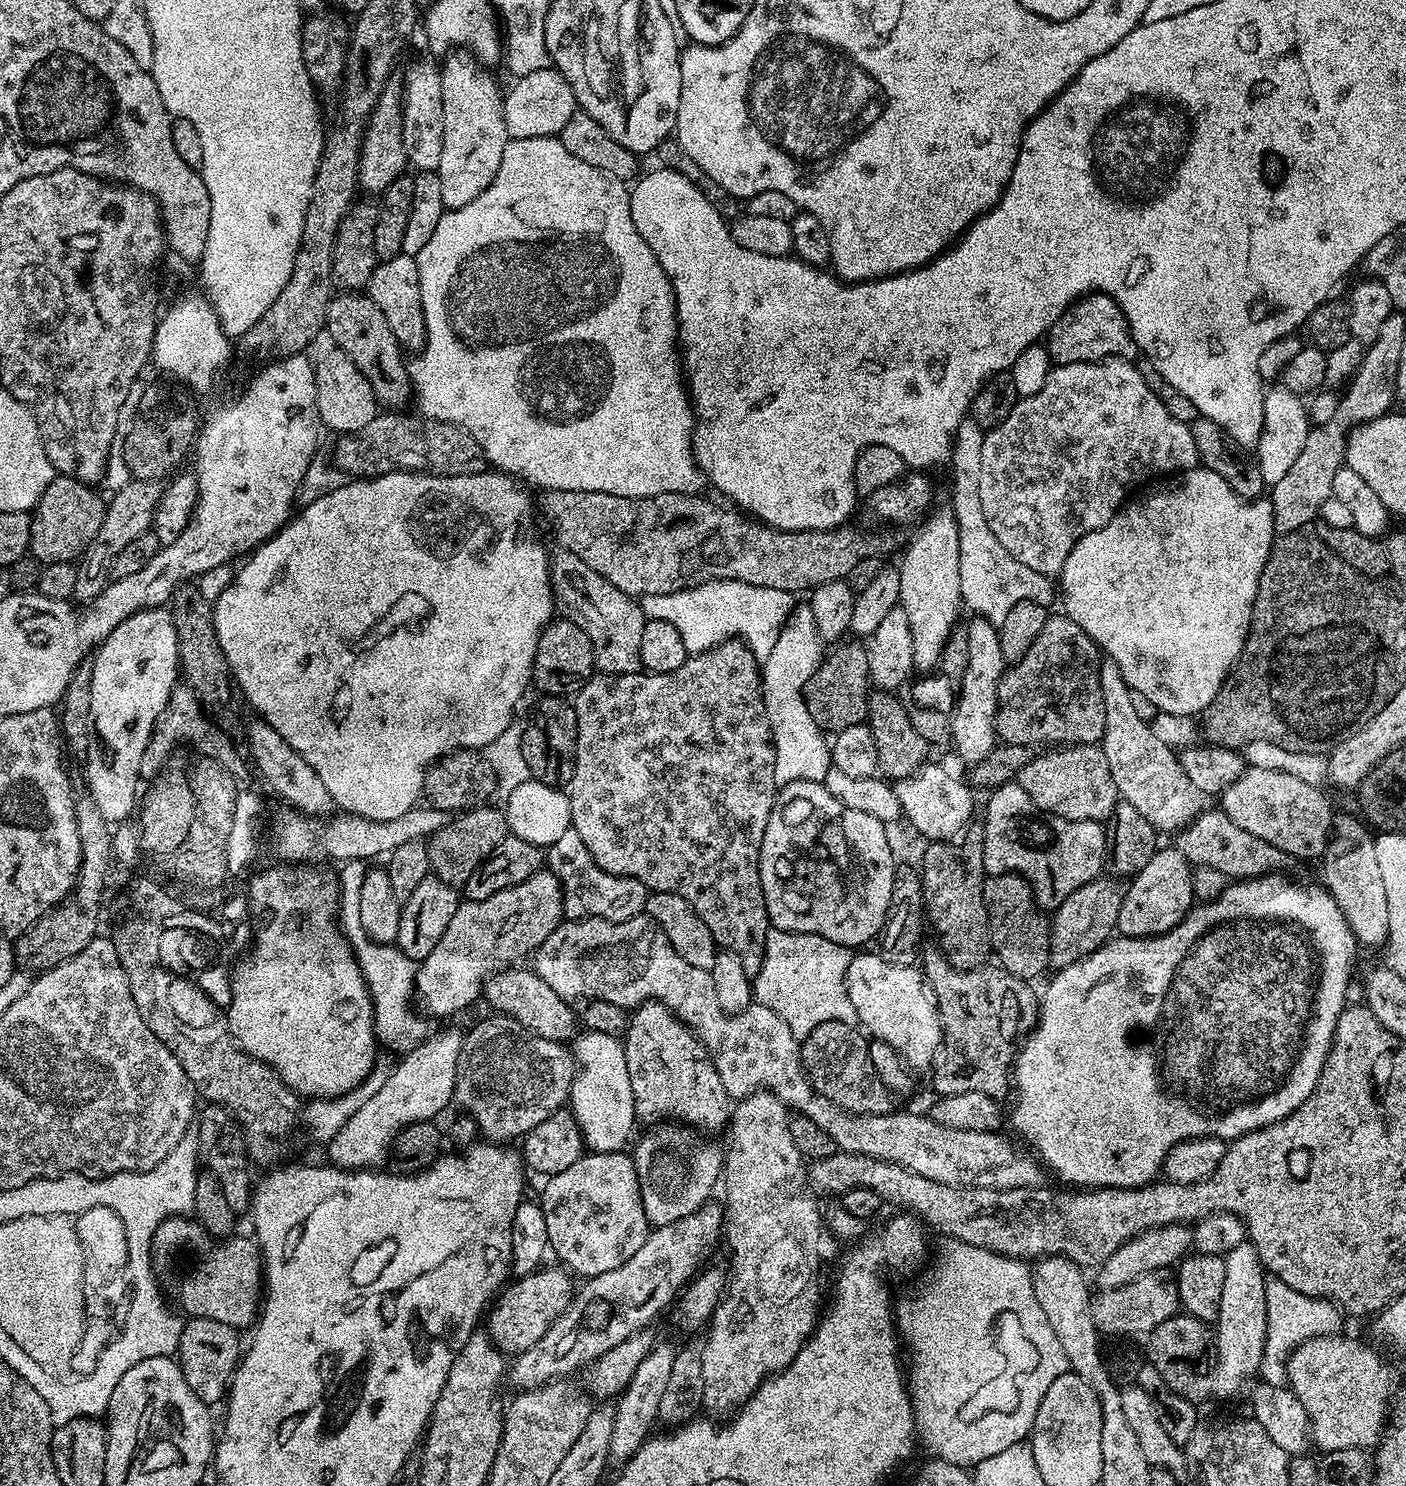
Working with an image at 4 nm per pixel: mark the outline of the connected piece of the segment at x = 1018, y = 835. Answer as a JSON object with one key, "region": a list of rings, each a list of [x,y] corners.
{"region":[[[1018,782],[1001,784],[991,789],[988,809],[984,812],[984,871],[988,876],[1001,876],[1015,872],[1032,885],[1033,891],[1045,905],[1055,905],[1066,899],[1074,890],[1086,886],[1086,882],[1097,879],[1106,868],[1106,857],[1110,852],[1110,836],[1105,825],[1098,820],[1067,820],[1050,816],[1034,806],[1030,794],[1022,790]]]}

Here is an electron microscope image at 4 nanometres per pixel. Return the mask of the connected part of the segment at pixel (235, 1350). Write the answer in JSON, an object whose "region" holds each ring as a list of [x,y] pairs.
{"region":[[[191,1317],[182,1330],[178,1349],[178,1363],[190,1390],[198,1394],[203,1404],[215,1406],[223,1401],[230,1391],[232,1377],[242,1359],[241,1333],[226,1326],[226,1322],[214,1322],[214,1318]]]}

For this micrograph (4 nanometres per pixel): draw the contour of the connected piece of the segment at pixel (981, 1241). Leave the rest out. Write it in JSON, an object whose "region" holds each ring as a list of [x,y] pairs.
{"region":[[[837,1150],[832,1156],[827,1156],[825,1160],[812,1160],[810,1164],[810,1180],[817,1184],[824,1192],[836,1192],[836,1194],[843,1194],[846,1190],[851,1188],[870,1188],[874,1190],[879,1196],[883,1197],[885,1205],[891,1206],[893,1204],[896,1210],[909,1210],[929,1225],[933,1224],[936,1228],[941,1228],[942,1231],[948,1232],[949,1237],[956,1240],[962,1240],[972,1246],[979,1248],[986,1248],[991,1252],[998,1252],[1003,1256],[1012,1256],[1015,1260],[1022,1260],[1025,1262],[1035,1261],[1037,1258],[1045,1256],[1069,1256],[1075,1264],[1079,1264],[1085,1270],[1095,1269],[1101,1266],[1110,1258],[1116,1250],[1118,1250],[1124,1243],[1132,1237],[1136,1237],[1141,1232],[1147,1232],[1151,1229],[1158,1228],[1161,1225],[1175,1224],[1177,1222],[1191,1221],[1191,1216],[1194,1218],[1204,1217],[1205,1206],[1210,1206],[1212,1200],[1208,1200],[1208,1191],[1203,1182],[1199,1184],[1182,1184],[1179,1182],[1154,1182],[1149,1186],[1143,1188],[1096,1188],[1095,1190],[1088,1190],[1092,1192],[1076,1192],[1073,1196],[1059,1196],[1056,1192],[1047,1192],[1047,1187],[1037,1186],[1034,1188],[1015,1188],[1014,1190],[990,1190],[989,1188],[963,1188],[962,1186],[946,1186],[946,1182],[936,1182],[934,1178],[924,1178],[922,1174],[916,1174],[914,1170],[904,1168],[901,1164],[894,1162],[886,1162],[879,1160],[873,1156],[859,1156],[853,1152],[842,1152]]]}

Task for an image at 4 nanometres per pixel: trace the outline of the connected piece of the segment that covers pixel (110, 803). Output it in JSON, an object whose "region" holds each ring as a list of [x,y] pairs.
{"region":[[[143,608],[123,617],[118,627],[99,641],[97,648],[100,649],[91,661],[90,710],[92,731],[98,743],[86,753],[86,792],[98,806],[102,818],[109,822],[127,821],[131,817],[128,815],[137,811],[136,787],[142,784],[142,754],[182,672],[179,629],[173,613],[164,608]]]}

